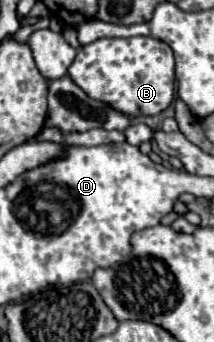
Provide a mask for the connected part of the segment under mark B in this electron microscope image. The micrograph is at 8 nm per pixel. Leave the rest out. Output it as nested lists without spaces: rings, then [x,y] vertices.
[[[150,36],[102,38],[78,50],[68,76],[90,98],[130,114],[130,118],[156,116],[174,100],[174,56],[172,48]]]

